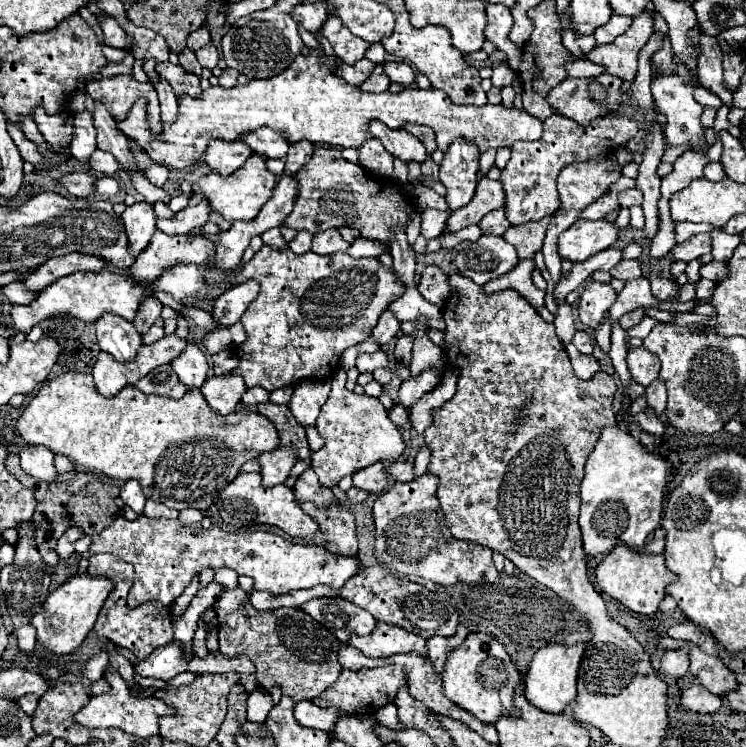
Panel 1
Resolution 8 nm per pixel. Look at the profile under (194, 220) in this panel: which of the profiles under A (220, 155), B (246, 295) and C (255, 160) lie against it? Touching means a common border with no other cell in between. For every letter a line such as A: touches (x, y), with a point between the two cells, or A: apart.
A: apart
B: apart
C: touches (209, 203)

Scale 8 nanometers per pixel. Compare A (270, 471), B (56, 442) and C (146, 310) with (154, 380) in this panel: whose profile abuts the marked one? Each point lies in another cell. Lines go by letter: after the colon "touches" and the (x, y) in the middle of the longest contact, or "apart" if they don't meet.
A: apart
B: touches (158, 394)
C: apart

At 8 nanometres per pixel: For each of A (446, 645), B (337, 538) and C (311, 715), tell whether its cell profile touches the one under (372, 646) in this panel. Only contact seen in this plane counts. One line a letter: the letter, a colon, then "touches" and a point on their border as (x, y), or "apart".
A: touches (425, 647)
B: apart
C: apart

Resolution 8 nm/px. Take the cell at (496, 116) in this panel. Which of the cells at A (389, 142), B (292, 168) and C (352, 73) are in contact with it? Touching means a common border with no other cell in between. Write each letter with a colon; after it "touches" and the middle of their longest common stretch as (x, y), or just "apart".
A: touches (383, 124)
B: touches (302, 140)
C: touches (344, 79)

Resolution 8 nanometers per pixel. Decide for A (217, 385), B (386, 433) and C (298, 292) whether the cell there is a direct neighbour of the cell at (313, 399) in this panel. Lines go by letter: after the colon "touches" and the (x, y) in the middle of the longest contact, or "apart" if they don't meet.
A: apart
B: touches (324, 402)
C: touches (312, 379)

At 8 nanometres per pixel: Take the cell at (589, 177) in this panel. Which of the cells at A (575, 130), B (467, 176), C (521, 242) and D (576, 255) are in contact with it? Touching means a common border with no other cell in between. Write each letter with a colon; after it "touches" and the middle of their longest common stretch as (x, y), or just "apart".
A: touches (569, 165)
B: apart
C: touches (545, 232)
D: touches (559, 235)

